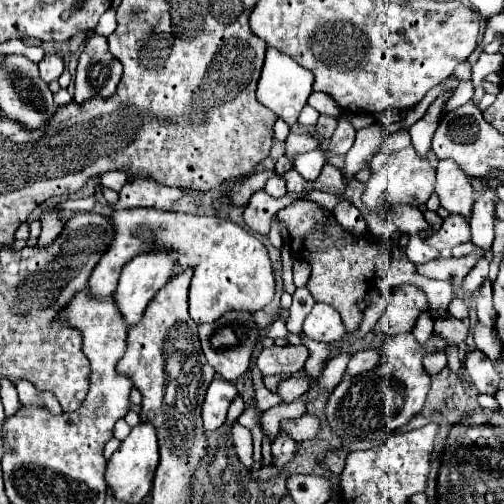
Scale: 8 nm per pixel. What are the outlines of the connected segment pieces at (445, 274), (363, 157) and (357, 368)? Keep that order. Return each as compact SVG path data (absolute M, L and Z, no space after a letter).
M475 247L473 253L469 253L467 257L461 257L461 259L455 259L455 257L449 257L449 259L433 259L425 265L419 265L417 267L417 273L423 275L423 277L429 277L429 279L443 279L447 281L453 289L457 289L465 275L471 271L471 267L477 263L477 259L483 255L485 251Z
M371 125L367 129L357 131L357 139L353 143L353 147L349 149L349 153L345 155L345 163L341 167L341 173L345 179L355 177L361 169L367 169L369 161L373 159L373 155L379 151L381 143L385 141L387 133L381 125Z
M377 349L357 351L357 353L351 357L351 361L349 361L345 373L353 377L353 375L359 375L359 373L371 371L371 369L375 369L375 367L379 365L379 361L381 361L381 355L379 355Z

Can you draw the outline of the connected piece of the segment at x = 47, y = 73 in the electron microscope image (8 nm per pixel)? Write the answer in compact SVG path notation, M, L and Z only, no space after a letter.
M45 55L43 61L39 63L39 77L45 79L47 83L51 83L51 81L59 79L63 69L65 69L65 65L59 55Z

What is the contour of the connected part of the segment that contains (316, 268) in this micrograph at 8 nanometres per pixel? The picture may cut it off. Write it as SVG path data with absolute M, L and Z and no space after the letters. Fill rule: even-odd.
M297 201L279 211L279 219L289 227L293 241L293 255L311 265L311 277L307 281L307 289L311 291L315 301L329 303L335 307L343 319L347 333L355 333L363 319L363 311L359 309L359 301L365 299L369 291L369 281L375 273L375 255L377 243L373 237L355 237L341 229L331 211L321 209L313 201ZM325 235L341 235L341 237L325 237Z

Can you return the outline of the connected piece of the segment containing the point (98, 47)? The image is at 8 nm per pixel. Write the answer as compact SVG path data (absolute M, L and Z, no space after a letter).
M91 35L79 57L75 75L75 103L89 99L109 99L121 79L121 63L109 53L107 37Z

